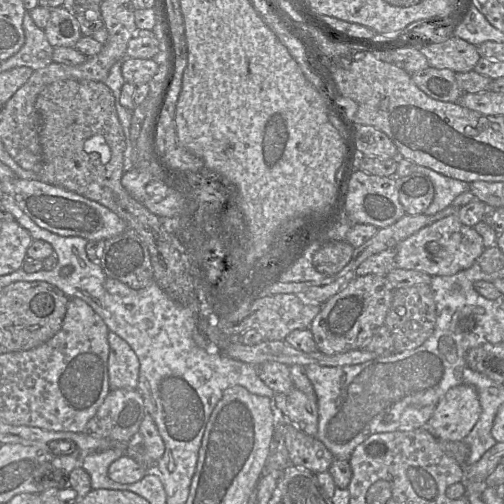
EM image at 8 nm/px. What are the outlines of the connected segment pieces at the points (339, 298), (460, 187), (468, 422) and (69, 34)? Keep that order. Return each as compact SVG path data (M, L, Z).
M369 274L353 278L346 287L322 304L320 312L311 322L309 329L317 350L333 355L362 348L385 323L393 290L383 276Z
M416 164L416 172L427 176L434 186L434 198L425 215L431 216L444 210L458 195L470 191L469 183L444 176L430 168Z
M469 384L451 388L438 402L427 428L438 440L463 441L481 413L476 389Z
M55 7L44 29L45 36L52 47L72 47L81 38L80 25L71 8Z

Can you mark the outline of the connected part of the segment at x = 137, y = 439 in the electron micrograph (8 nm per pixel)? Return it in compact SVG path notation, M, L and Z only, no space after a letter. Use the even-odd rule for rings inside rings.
M145 412L137 433L126 443L125 455L141 466L157 463L163 456L165 445L150 414Z

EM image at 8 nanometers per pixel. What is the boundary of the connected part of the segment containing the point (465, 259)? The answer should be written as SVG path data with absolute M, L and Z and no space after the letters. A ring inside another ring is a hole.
M457 214L444 217L407 237L396 246L397 268L416 270L430 276L451 276L470 268L486 247L482 237L464 225Z

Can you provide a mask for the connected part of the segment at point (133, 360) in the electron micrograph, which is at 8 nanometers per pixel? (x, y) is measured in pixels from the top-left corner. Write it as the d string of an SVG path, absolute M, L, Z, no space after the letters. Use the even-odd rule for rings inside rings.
M110 330L108 343L110 389L137 389L140 368L137 355L125 340Z

